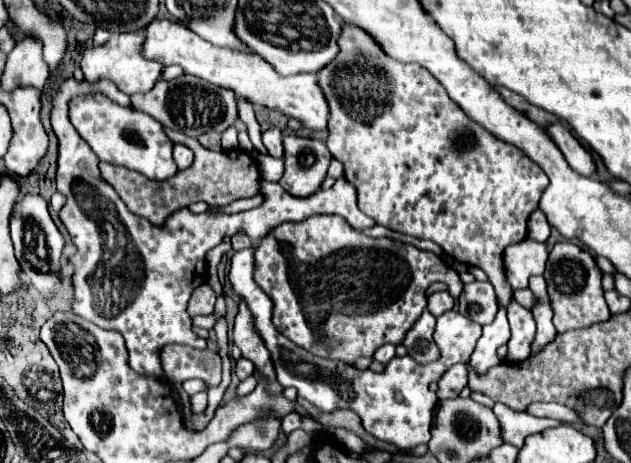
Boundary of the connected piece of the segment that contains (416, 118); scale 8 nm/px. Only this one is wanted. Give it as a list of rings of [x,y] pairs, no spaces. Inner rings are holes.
[[[344,24],[344,32],[340,36],[340,56],[336,56],[336,60],[332,60],[332,64],[328,64],[328,68],[322,68],[318,72],[318,78],[320,78],[320,86],[324,88],[324,94],[328,96],[328,104],[330,104],[330,122],[328,122],[326,146],[330,150],[330,154],[338,162],[344,164],[344,176],[350,184],[354,184],[354,188],[358,192],[358,208],[366,216],[374,218],[376,224],[382,224],[382,226],[386,226],[390,230],[396,230],[396,232],[402,232],[402,234],[410,234],[414,238],[432,240],[432,242],[440,244],[444,248],[444,252],[450,254],[452,258],[456,258],[458,262],[474,264],[474,266],[482,268],[488,274],[488,280],[492,282],[492,286],[496,288],[498,304],[508,308],[508,304],[512,302],[512,288],[506,280],[502,254],[504,254],[506,246],[516,244],[516,242],[526,238],[526,220],[528,220],[530,212],[538,208],[540,196],[542,196],[544,188],[548,186],[548,176],[542,172],[542,168],[538,168],[536,162],[532,162],[518,146],[496,138],[492,132],[488,132],[486,128],[482,128],[480,124],[470,120],[466,116],[466,112],[448,96],[446,88],[430,72],[426,72],[426,68],[422,68],[418,64],[396,62],[396,60],[384,56],[384,52],[380,52],[380,48],[376,48],[374,40],[360,28],[352,28],[352,26]]]

